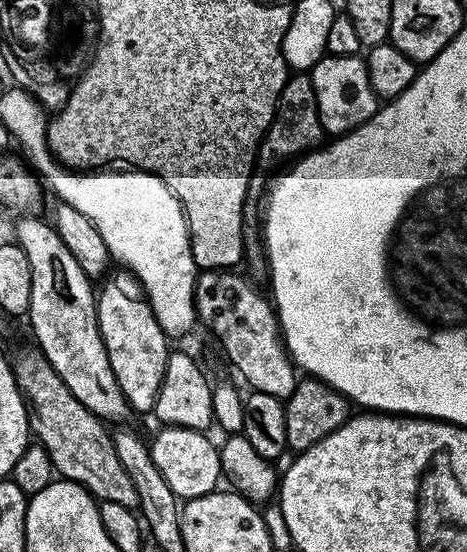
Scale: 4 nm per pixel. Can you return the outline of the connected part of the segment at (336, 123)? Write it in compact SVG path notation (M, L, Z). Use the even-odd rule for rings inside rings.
M329 55L312 66L320 123L329 136L339 137L368 123L378 110L378 97L372 92L368 64L360 55Z

